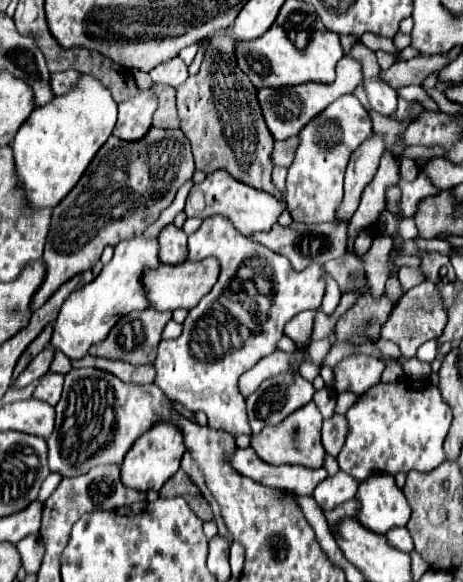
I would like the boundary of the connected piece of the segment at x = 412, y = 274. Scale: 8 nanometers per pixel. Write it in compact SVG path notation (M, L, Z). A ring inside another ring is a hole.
M406 266L399 270L398 278L404 293L423 282L423 275L420 269Z

